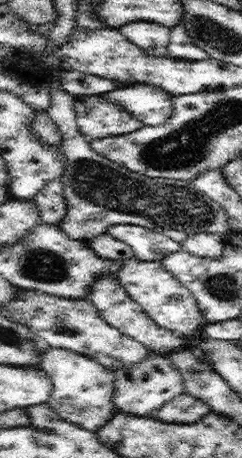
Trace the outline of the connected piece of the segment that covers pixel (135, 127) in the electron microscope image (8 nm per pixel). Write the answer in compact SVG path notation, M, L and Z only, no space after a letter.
M102 95L78 98L76 111L82 133L91 140L135 133L145 126L124 106L108 102Z

